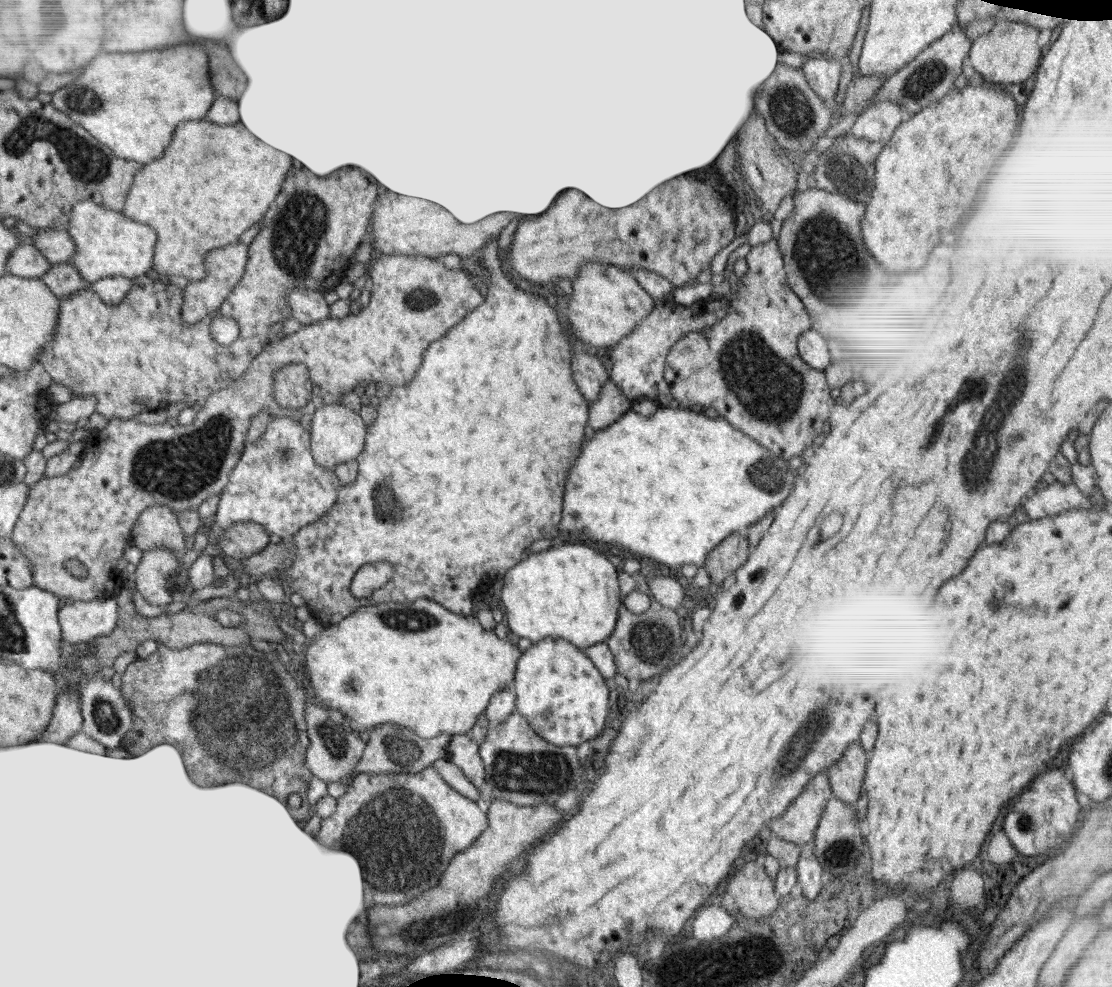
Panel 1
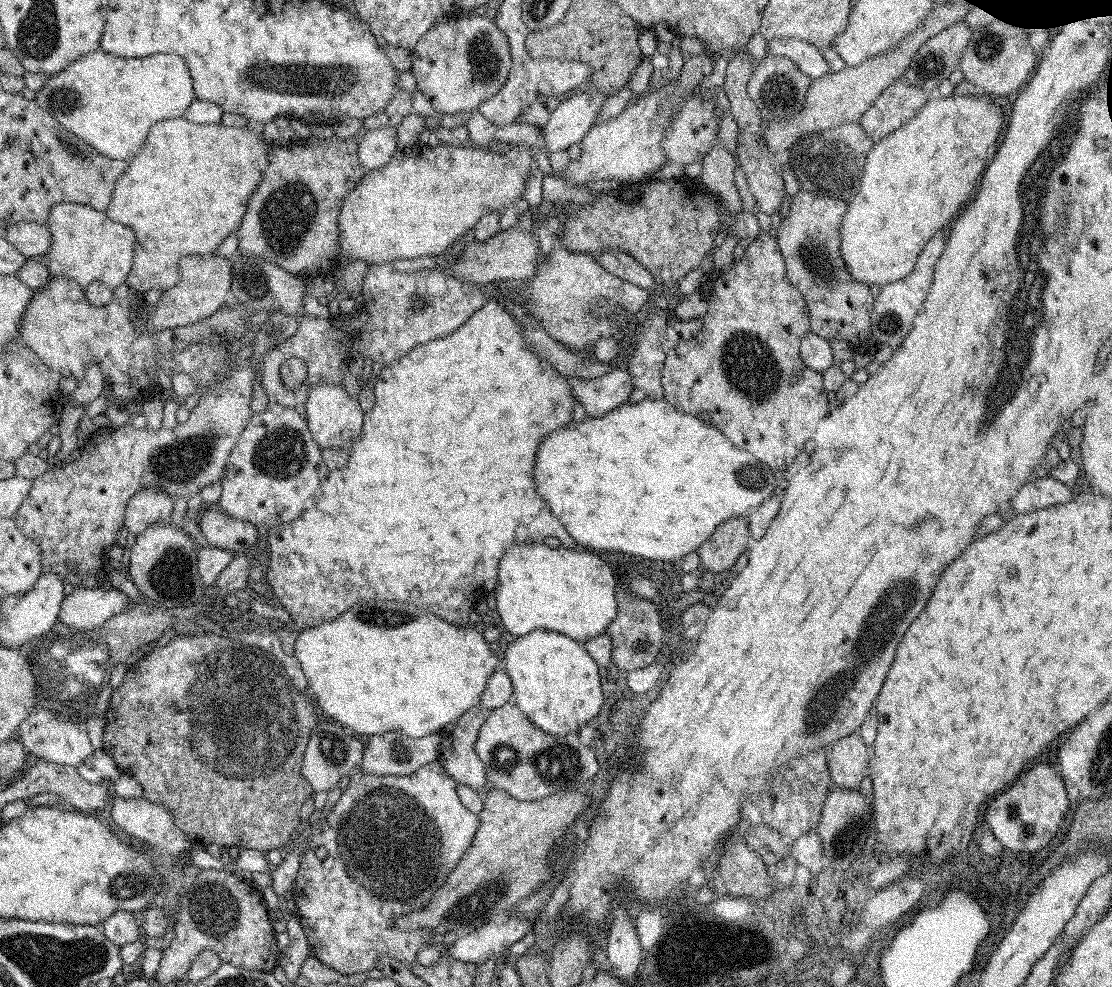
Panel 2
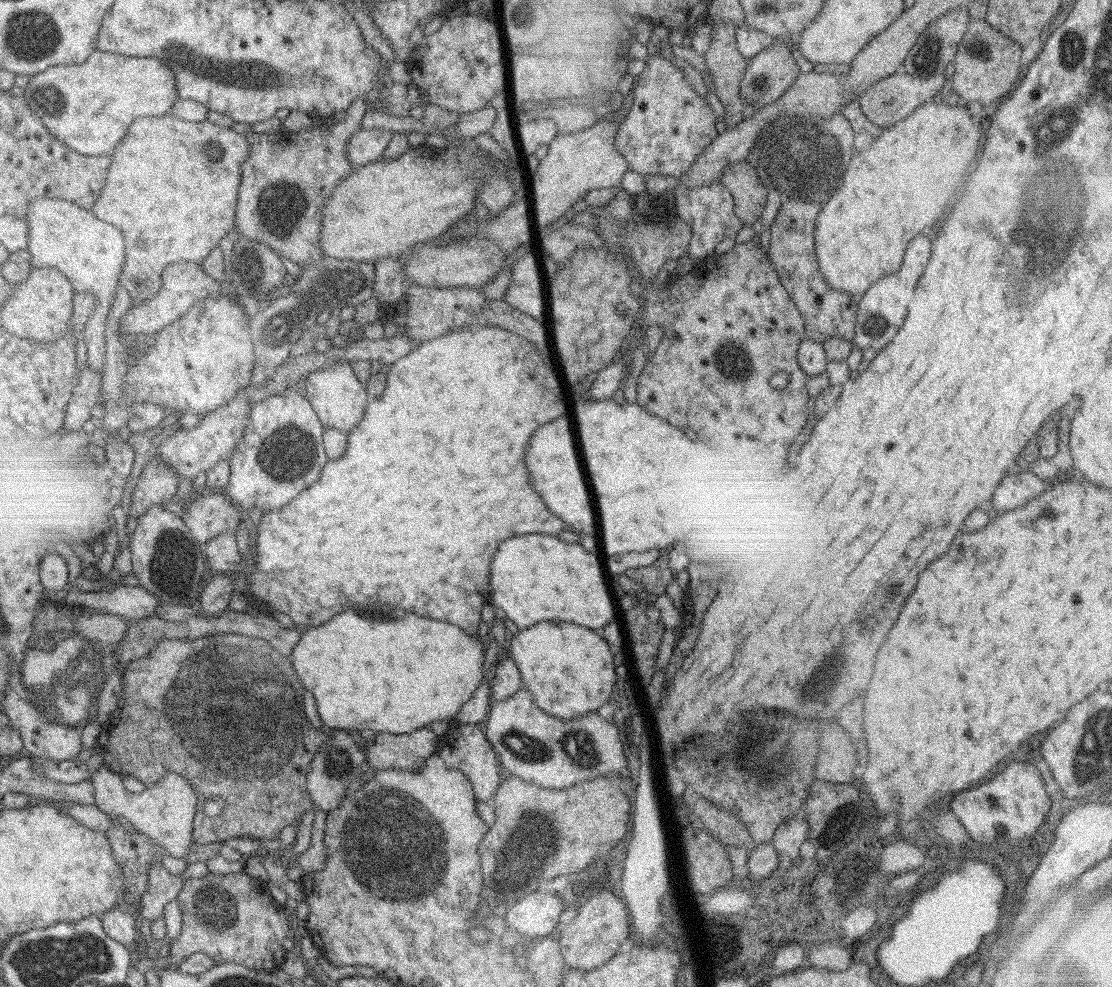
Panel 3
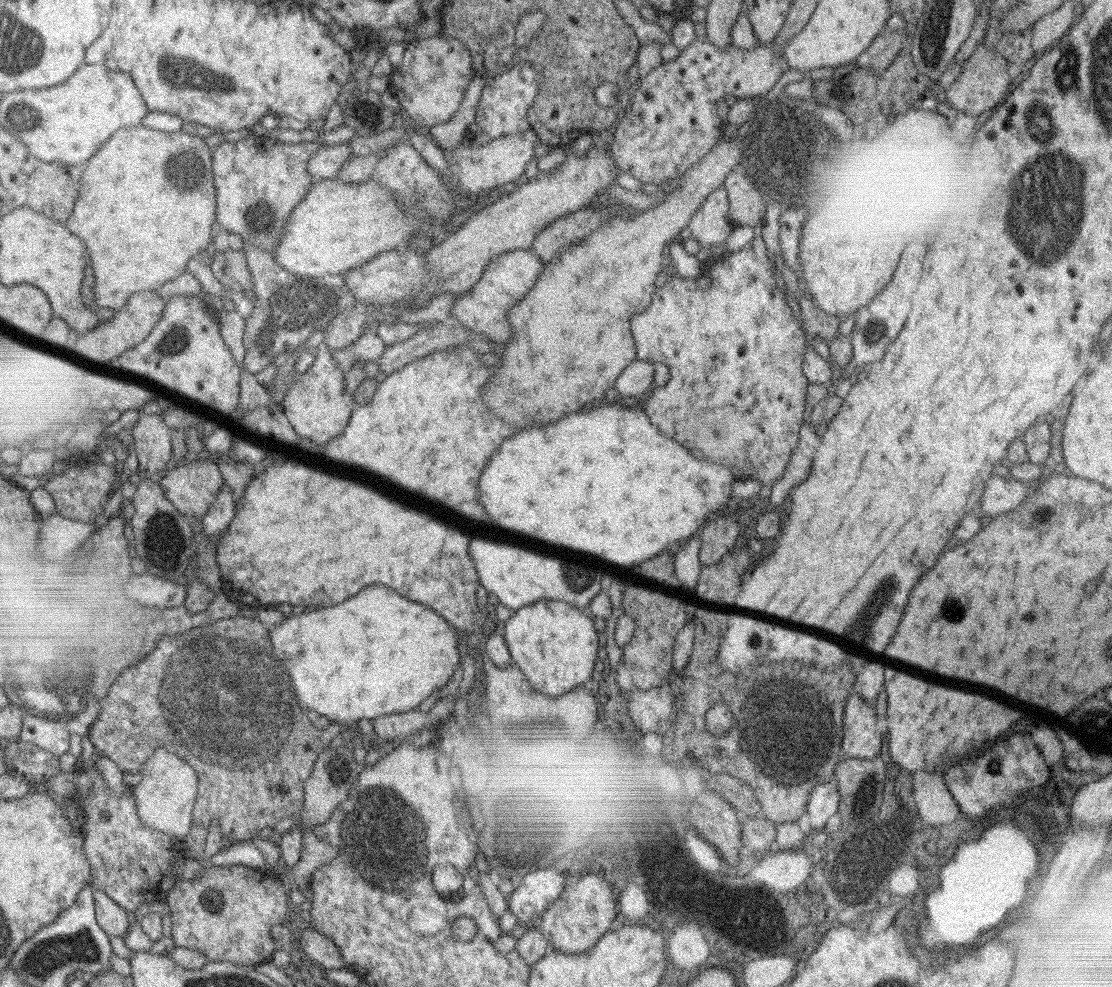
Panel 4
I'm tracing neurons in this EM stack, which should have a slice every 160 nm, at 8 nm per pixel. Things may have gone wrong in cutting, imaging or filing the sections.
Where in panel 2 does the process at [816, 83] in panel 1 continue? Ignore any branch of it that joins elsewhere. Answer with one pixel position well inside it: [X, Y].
[809, 58]

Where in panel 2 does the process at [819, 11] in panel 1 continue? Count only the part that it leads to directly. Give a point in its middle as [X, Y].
[810, 0]

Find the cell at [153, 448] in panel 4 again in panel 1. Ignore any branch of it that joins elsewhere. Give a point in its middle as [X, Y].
[158, 528]

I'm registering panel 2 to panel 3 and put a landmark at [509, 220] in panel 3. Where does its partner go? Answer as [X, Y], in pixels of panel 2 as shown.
[493, 223]

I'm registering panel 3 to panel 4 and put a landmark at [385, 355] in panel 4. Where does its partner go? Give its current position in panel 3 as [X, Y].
[401, 335]

